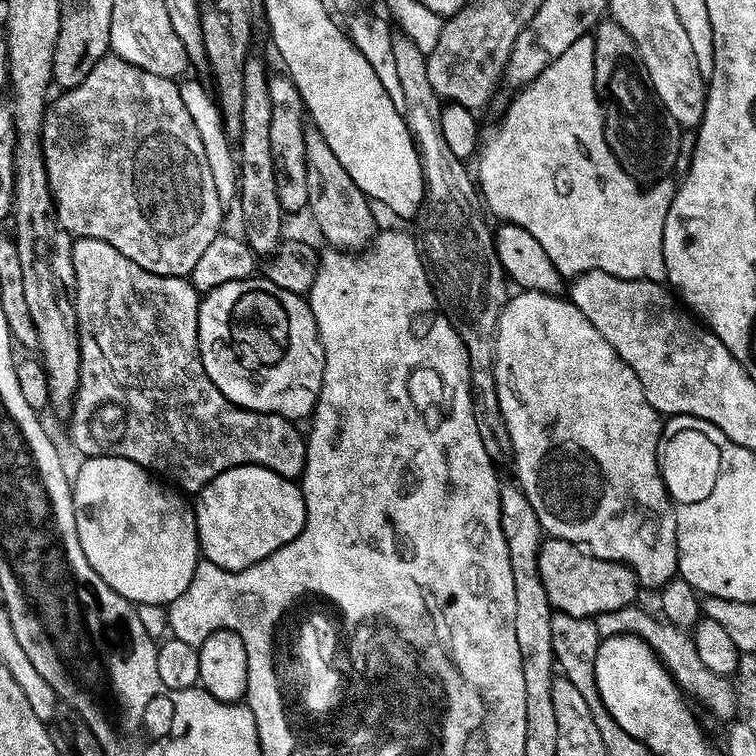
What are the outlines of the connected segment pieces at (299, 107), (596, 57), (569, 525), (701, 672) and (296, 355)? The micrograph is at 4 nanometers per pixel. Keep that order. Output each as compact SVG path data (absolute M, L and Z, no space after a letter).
M286 74L269 75L270 86L270 150L274 154L274 174L278 182L278 202L285 213L304 212L308 206L310 186L306 182L306 113L296 84Z
M611 18L596 25L592 42L592 83L600 97L602 134L620 169L638 182L660 182L680 160L680 123L666 110L648 77L638 46Z
M517 291L509 295L502 314L498 318L496 331L496 385L498 386L498 406L502 406L502 418L506 418L506 430L510 430L512 443L511 459L516 460L516 476L518 486L526 494L530 506L534 506L534 514L538 514L541 529L549 537L565 540L571 544L579 544L592 556L603 560L613 560L626 564L636 575L637 581L648 588L660 590L677 575L678 554L676 549L676 514L674 505L669 497L664 480L660 477L660 434L662 431L661 413L655 412L646 402L646 394L642 390L642 382L638 382L638 374L626 366L624 359L594 330L594 326L574 306L571 299L563 295L551 296L541 292Z
M635 604L623 607L622 610L606 611L596 616L594 622L601 639L620 635L642 638L655 650L657 659L668 669L682 692L702 702L714 717L731 721L736 715L736 695L733 683L727 677L714 674L712 670L707 670L706 666L702 666L697 647L694 646L692 637L687 631L655 616L644 612L639 605Z
M260 274L253 275L247 280L222 282L222 286L211 288L209 292L203 293L198 310L198 346L200 347L202 366L206 370L210 382L214 382L214 386L218 386L220 393L238 407L248 408L252 412L278 414L293 422L300 422L303 416L304 419L311 417L312 413L316 411L316 403L324 381L324 347L320 341L318 326L314 322L314 314L310 310L307 299L301 293L282 290L282 286L274 286L274 282L265 280Z

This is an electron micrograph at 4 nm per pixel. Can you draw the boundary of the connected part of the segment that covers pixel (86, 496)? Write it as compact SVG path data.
M90 456L79 462L80 469L74 472L72 480L72 501L78 542L82 542L86 562L94 566L98 578L102 578L110 590L122 594L122 598L131 600L135 605L156 603L167 606L175 602L186 586L192 584L194 570L202 559L196 533L196 514L189 501L187 504L179 491L161 482L147 468L138 466L138 462L117 456Z

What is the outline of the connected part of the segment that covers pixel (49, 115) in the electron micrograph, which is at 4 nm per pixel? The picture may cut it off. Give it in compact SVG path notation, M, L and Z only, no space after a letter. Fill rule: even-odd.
M109 54L100 59L98 66L94 66L94 70L90 70L90 74L86 74L86 78L82 78L78 86L61 91L59 95L57 100L55 97L49 103L48 111L44 113L40 144L44 147L46 174L50 182L52 201L56 204L56 218L62 227L71 232L73 237L85 236L114 246L114 250L126 254L130 262L138 262L142 270L150 270L163 276L191 277L194 265L198 262L198 258L202 258L206 246L210 246L210 242L214 242L214 238L221 235L220 219L224 216L222 210L224 208L214 188L213 175L210 174L209 163L206 162L206 151L202 146L201 135L198 134L198 129L194 126L185 103L182 102L179 83L167 76L150 74L150 70L139 68L137 64L132 64L118 55Z

